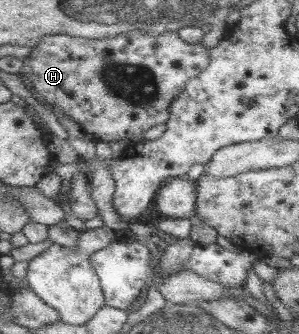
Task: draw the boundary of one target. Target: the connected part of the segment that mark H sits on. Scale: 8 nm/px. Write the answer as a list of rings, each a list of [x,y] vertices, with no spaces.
[[[142,30],[128,31],[127,33],[120,33],[115,37],[91,38],[86,37],[73,37],[67,34],[45,35],[41,41],[31,48],[31,53],[23,58],[24,64],[22,73],[27,75],[28,80],[31,82],[32,89],[38,95],[43,103],[51,107],[53,111],[59,109],[61,113],[68,115],[71,119],[81,125],[87,137],[91,137],[96,141],[117,141],[123,145],[135,141],[141,141],[143,133],[154,125],[159,123],[167,123],[170,118],[170,105],[174,99],[183,92],[185,85],[191,79],[195,79],[199,73],[209,65],[210,50],[205,48],[201,42],[197,44],[187,43],[183,38],[178,36],[176,31],[166,31],[162,34],[153,34],[143,32]]]

